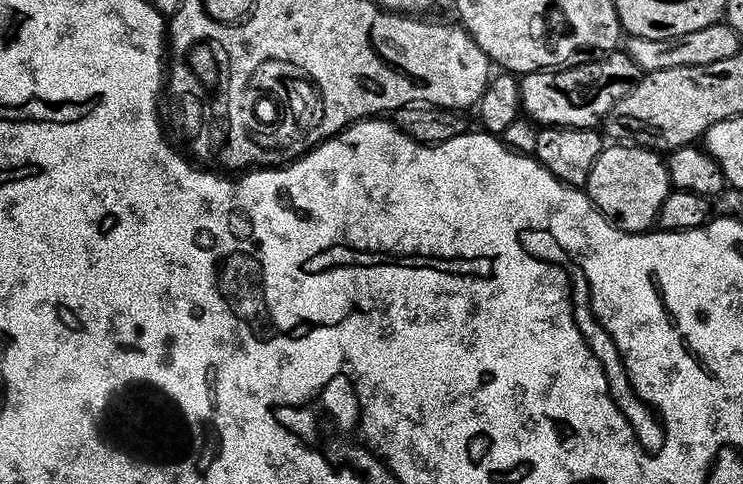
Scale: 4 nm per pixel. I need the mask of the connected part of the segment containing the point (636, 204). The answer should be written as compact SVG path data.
M612 142L600 151L598 162L590 169L586 191L613 226L624 232L646 232L659 221L662 202L666 202L670 191L668 165L661 153L650 148Z

